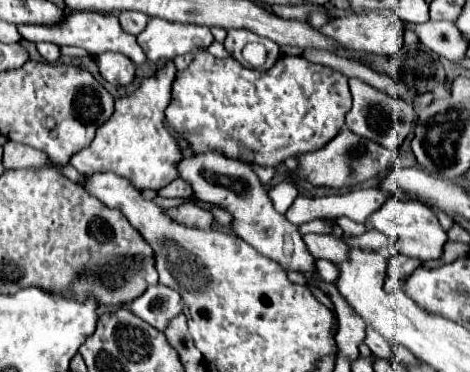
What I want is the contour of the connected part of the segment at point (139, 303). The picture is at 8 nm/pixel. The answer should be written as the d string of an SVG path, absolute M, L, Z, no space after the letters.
M151 285L143 295L139 295L129 307L139 319L147 321L159 331L165 331L177 315L183 313L181 295L165 285Z

